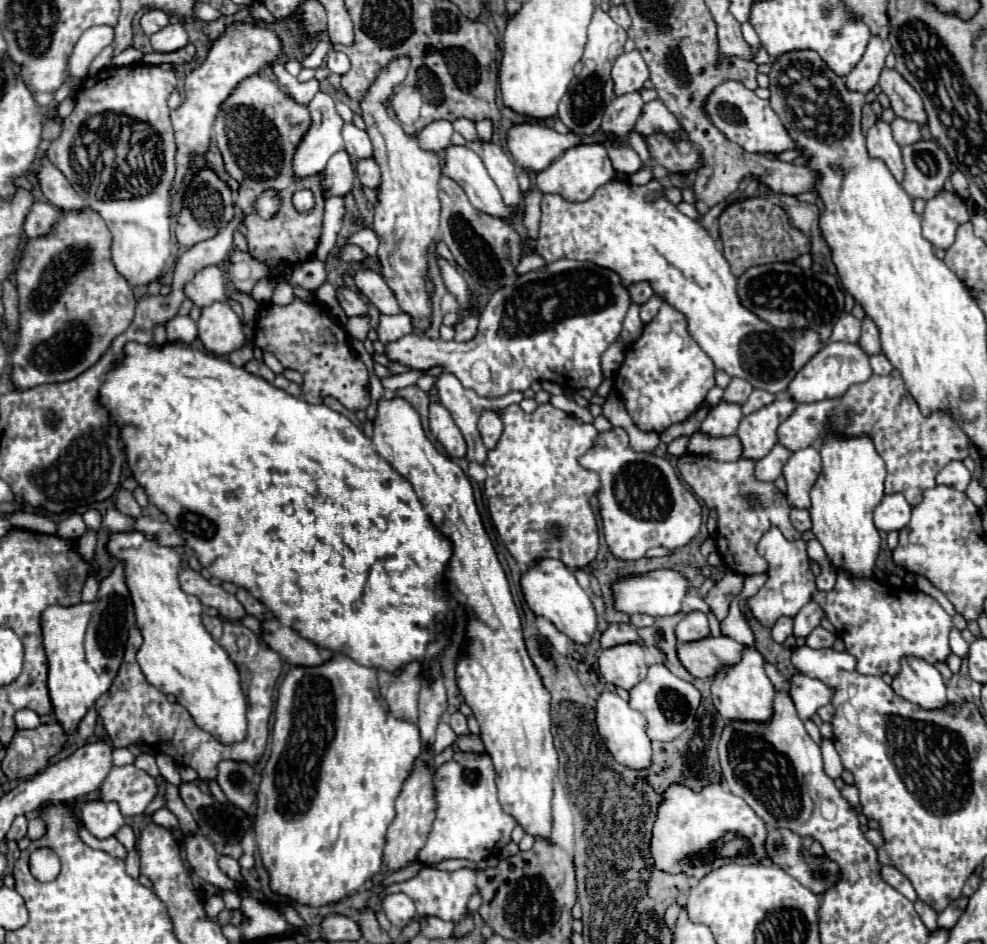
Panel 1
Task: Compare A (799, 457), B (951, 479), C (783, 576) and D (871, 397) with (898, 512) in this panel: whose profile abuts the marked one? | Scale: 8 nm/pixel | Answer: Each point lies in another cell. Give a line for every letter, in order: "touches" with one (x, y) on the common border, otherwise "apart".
A: apart
B: apart
C: apart
D: touches (903, 495)

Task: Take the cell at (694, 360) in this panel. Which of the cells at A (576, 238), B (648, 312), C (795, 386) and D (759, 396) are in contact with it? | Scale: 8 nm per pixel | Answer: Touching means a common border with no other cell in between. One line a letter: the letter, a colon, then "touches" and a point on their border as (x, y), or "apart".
A: touches (690, 333)
B: touches (656, 313)
C: apart
D: apart

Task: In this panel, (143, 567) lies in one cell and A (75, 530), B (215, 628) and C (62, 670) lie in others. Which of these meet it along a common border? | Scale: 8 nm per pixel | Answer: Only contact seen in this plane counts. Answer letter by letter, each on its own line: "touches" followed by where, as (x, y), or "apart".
A: apart
B: touches (207, 630)
C: touches (128, 591)

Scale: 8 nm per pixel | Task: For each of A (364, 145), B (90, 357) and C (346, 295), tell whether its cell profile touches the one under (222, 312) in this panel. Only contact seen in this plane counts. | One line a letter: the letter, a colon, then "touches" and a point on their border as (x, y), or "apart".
A: apart
B: apart
C: apart

